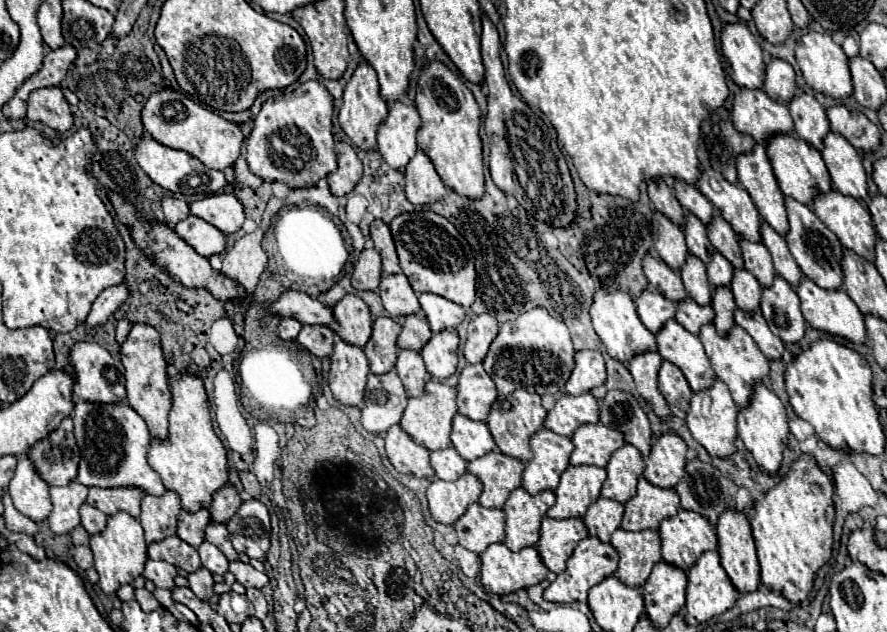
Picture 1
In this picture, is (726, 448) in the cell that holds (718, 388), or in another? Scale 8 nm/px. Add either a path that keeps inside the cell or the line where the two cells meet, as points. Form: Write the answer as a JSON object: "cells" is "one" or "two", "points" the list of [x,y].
{"cells":"one","points":[[720,445]]}

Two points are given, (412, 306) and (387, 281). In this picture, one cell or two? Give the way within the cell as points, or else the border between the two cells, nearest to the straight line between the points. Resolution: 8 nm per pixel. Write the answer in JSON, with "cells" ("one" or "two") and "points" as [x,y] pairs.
{"cells":"one","points":[[412,303]]}

